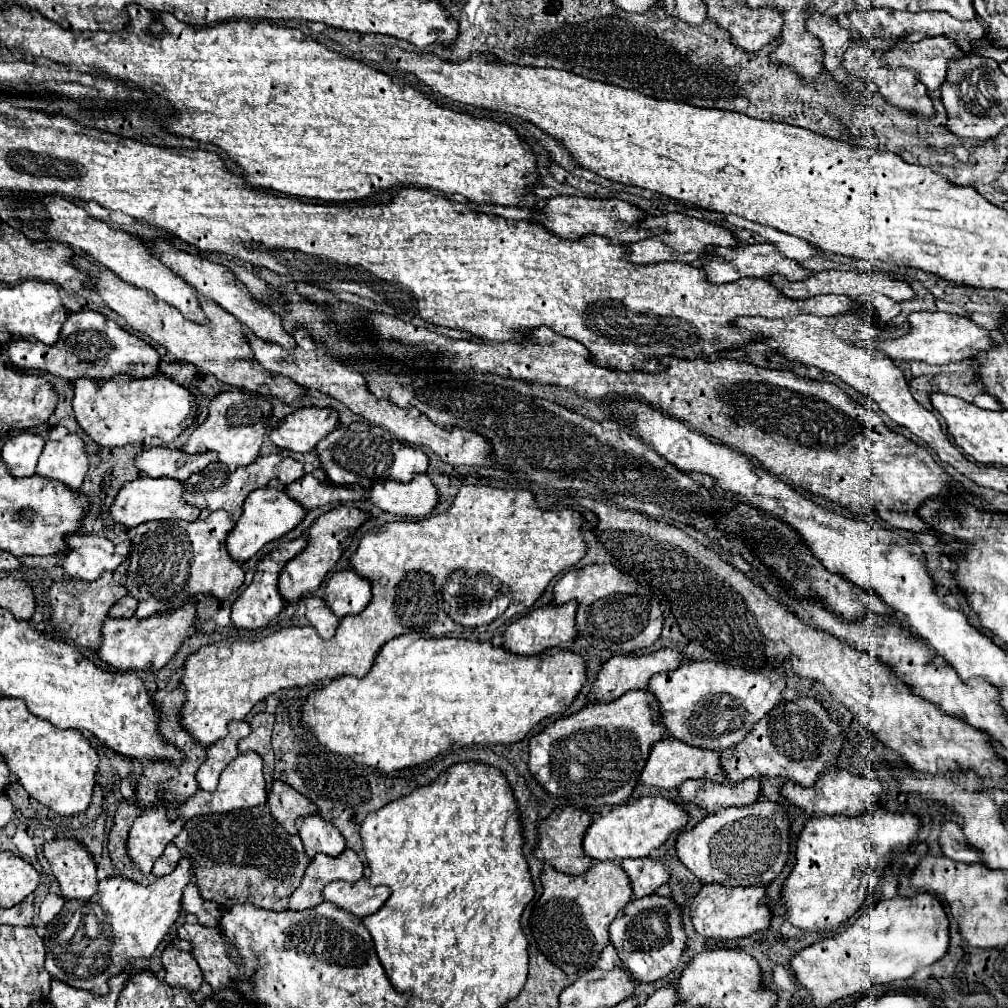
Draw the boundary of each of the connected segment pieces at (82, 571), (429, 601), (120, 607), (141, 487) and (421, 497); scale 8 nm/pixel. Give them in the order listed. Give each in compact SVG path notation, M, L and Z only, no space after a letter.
M70 535L66 543L70 545L70 553L64 559L64 571L76 579L94 581L124 561L116 555L114 543L100 535Z
M464 485L456 495L448 513L430 515L420 521L400 521L388 523L378 533L368 531L358 551L352 555L350 563L354 571L362 577L372 579L372 601L370 605L354 617L344 617L338 625L336 635L330 641L324 641L314 627L286 627L262 641L254 643L240 643L240 641L220 641L200 651L192 653L184 665L184 677L180 685L186 689L186 705L182 709L182 723L204 747L216 743L218 739L226 737L226 725L232 719L244 719L250 709L262 701L264 697L292 687L306 687L318 681L332 681L342 675L364 677L380 651L380 647L404 633L410 631L424 631L432 637L446 637L458 629L458 625L446 615L444 609L436 609L442 585L449 579L450 573L462 567L478 567L502 583L506 583L512 591L512 601L518 609L528 609L534 605L536 599L546 591L548 583L574 567L586 555L586 541L582 537L584 517L578 511L562 509L562 511L544 511L536 505L534 495L524 489L494 489L494 487L474 487Z
M126 595L122 597L112 609L110 609L110 617L132 617L136 613L136 601L134 597Z
M138 477L130 483L126 483L118 495L114 505L110 507L110 515L116 523L122 523L126 527L136 527L144 521L152 519L184 519L184 521L196 521L200 515L198 507L184 503L184 485L174 479L150 479L150 477Z
M416 475L410 483L376 483L368 497L382 511L410 517L424 517L432 513L440 501L440 493L428 475Z

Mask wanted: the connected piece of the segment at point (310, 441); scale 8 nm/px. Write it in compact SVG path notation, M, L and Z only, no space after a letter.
M302 407L290 413L270 433L274 445L296 453L314 451L316 443L338 425L338 411L322 407Z

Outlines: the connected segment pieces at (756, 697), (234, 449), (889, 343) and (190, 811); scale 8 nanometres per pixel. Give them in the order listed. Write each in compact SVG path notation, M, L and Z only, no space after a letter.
M690 661L676 671L654 675L648 685L660 701L662 723L668 729L668 737L714 751L726 751L740 743L748 731L780 703L784 687L786 675L780 669L752 673L724 665L722 661Z
M250 391L220 393L210 401L208 419L200 427L194 429L184 451L186 453L206 453L204 449L210 449L218 453L220 461L226 463L230 469L250 465L260 455L260 447L262 447L262 439L268 429L270 415L272 415L270 399L258 393L250 393Z
M932 311L932 313L910 313L908 321L910 321L908 335L878 341L878 351L884 351L888 357L892 357L896 365L900 365L902 361L924 361L934 365L958 363L970 359L978 351L988 351L994 345L990 331L974 323L970 317Z
M254 751L238 753L236 759L228 763L228 767L222 771L216 791L196 791L186 803L180 807L182 819L192 819L196 815L204 813L226 813L234 809L250 809L266 803L266 785L262 777L262 757L258 757Z

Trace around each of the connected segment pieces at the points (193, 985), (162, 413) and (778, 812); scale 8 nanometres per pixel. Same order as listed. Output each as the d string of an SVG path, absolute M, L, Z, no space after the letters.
M168 947L162 953L162 965L166 969L164 981L170 987L186 987L190 991L200 989L202 971L190 953L180 951L176 947Z
M116 375L116 379L78 379L74 381L74 413L80 427L90 435L90 439L102 447L120 447L146 443L150 439L160 439L162 443L172 443L186 427L194 423L196 417L190 417L194 411L196 397L176 381L166 375L156 377L128 377Z
M756 801L746 807L728 807L714 815L702 819L694 829L680 833L676 841L678 859L704 883L724 883L728 887L736 885L768 885L784 869L790 855L790 815L780 803Z

